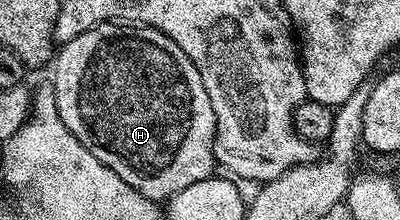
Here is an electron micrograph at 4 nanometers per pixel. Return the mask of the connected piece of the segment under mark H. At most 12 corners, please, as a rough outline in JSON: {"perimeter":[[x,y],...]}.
{"perimeter":[[101,22],[51,70],[62,124],[142,196],[213,177],[170,36]]}

